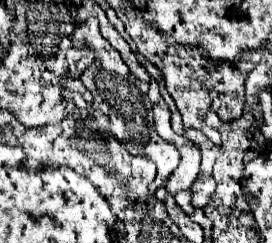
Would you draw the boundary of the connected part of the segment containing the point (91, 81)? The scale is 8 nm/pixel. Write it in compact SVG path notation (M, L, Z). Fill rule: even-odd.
M88 18L82 24L74 22L72 38L76 38L78 42L84 42L84 46L68 50L70 70L64 76L60 76L62 86L80 92L86 98L86 102L90 102L94 108L98 108L106 116L110 116L110 122L112 122L110 132L122 142L122 146L130 154L150 158L158 166L158 176L152 182L152 188L156 190L158 186L164 186L164 180L168 180L168 176L176 170L176 166L180 162L180 152L176 150L174 144L162 140L158 136L156 128L154 128L152 104L148 100L148 84L140 82L138 78L134 78L130 68L122 60L122 56L102 38L102 34L98 30L98 20L96 18ZM88 52L94 52L94 62L84 72L78 72L76 70L76 62L80 58L84 58Z

